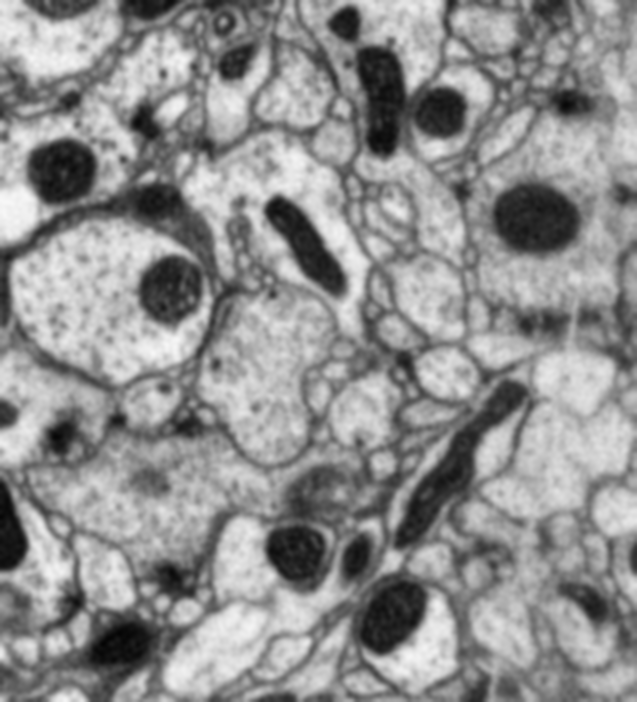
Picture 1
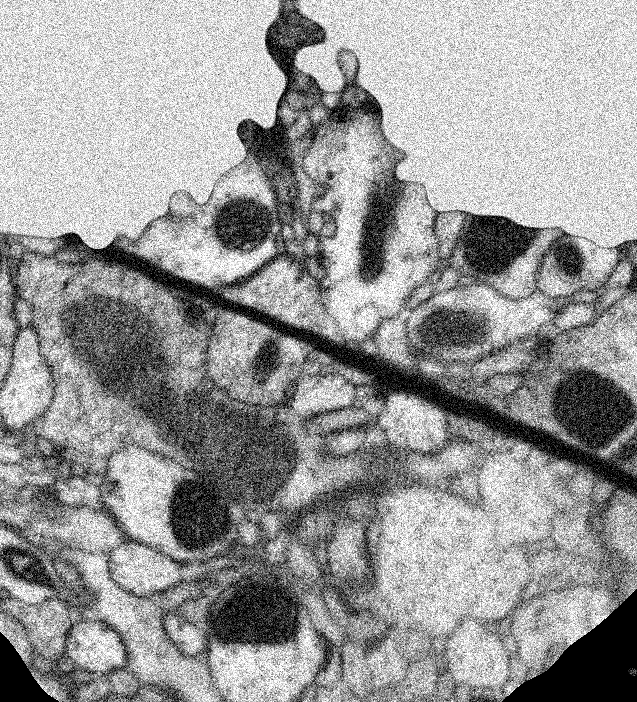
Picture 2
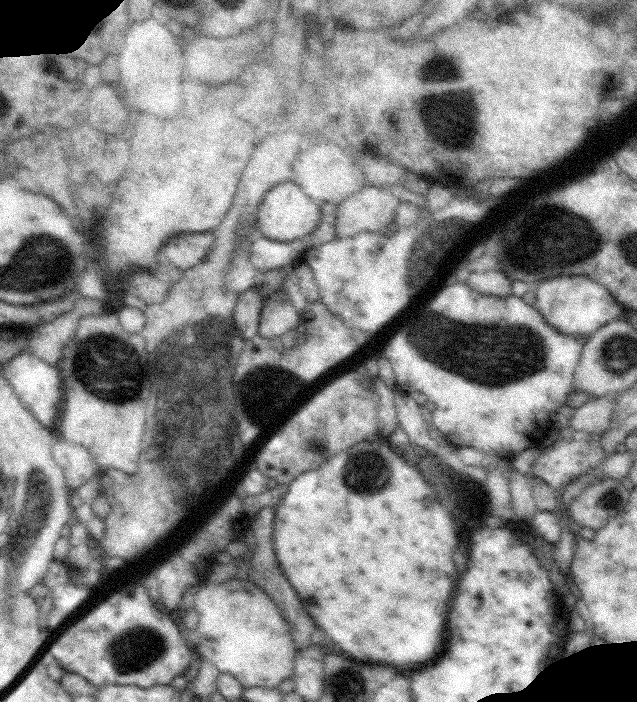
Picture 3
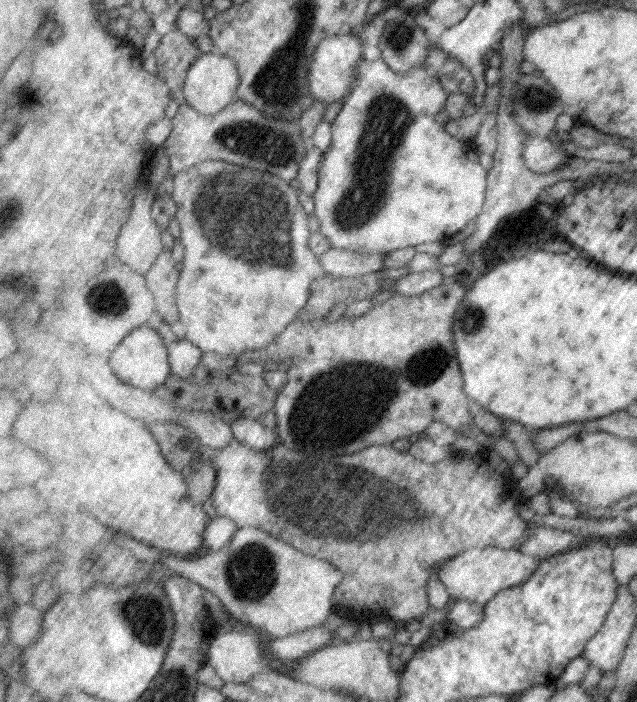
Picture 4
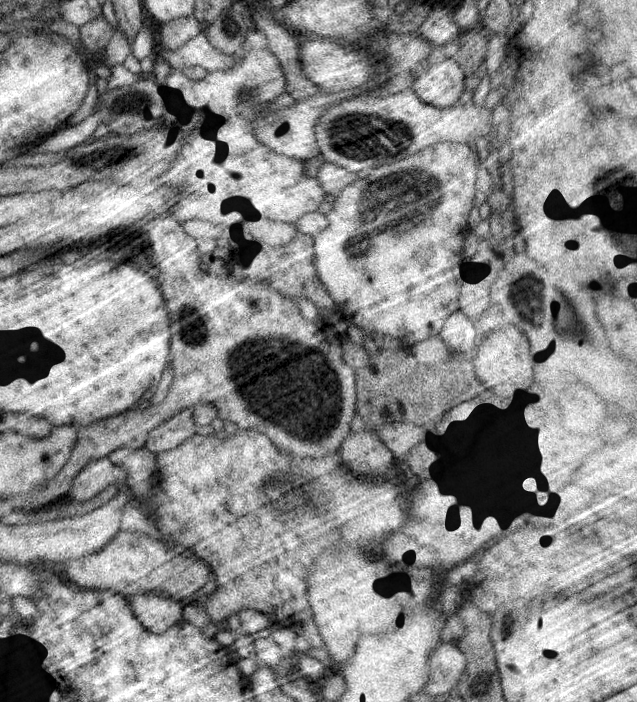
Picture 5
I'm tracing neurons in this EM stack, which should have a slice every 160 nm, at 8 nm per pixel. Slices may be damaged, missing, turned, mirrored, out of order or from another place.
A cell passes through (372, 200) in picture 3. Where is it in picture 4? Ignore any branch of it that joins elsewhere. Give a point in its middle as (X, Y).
(163, 279)

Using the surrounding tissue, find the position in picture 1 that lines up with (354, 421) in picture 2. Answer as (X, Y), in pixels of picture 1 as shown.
(412, 413)

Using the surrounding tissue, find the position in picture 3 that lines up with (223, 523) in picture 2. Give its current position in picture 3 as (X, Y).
(122, 357)

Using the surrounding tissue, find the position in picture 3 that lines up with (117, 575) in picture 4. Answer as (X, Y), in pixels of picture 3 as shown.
(59, 218)

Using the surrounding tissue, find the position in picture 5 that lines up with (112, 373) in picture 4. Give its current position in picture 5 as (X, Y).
(511, 374)

